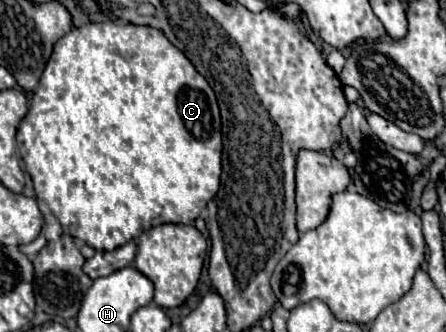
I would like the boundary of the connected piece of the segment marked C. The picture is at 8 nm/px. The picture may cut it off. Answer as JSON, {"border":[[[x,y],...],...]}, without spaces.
{"border":[[[114,21],[104,23],[88,23],[82,27],[72,27],[64,37],[54,43],[52,55],[46,63],[46,69],[38,81],[38,87],[32,95],[32,105],[26,117],[20,121],[16,131],[18,151],[24,161],[26,171],[32,177],[36,199],[56,215],[62,225],[62,231],[84,241],[96,251],[112,251],[132,239],[138,239],[142,231],[162,225],[162,223],[194,223],[206,203],[216,195],[220,187],[220,171],[222,171],[222,125],[220,111],[216,103],[216,95],[208,81],[194,69],[180,49],[176,49],[162,31],[146,25],[118,25]]]}

